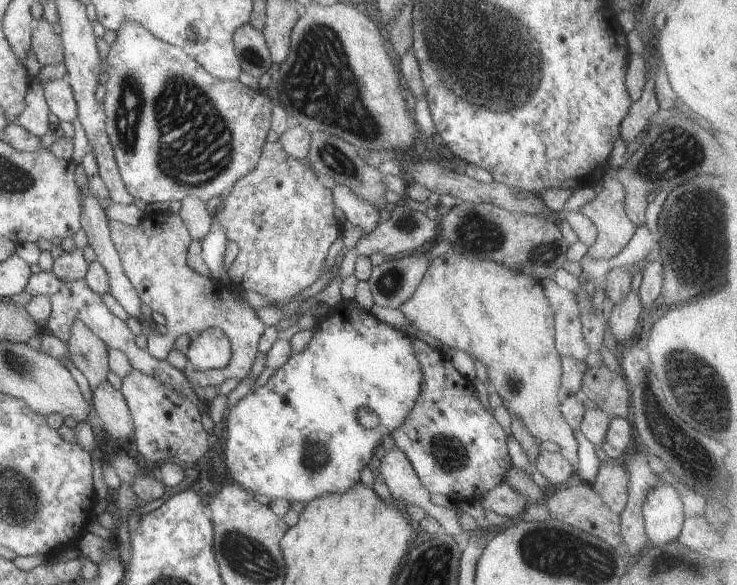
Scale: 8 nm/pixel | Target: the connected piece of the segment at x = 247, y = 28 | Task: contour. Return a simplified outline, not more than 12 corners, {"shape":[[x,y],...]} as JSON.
{"shape":[[246,23],[233,43],[244,72],[260,78],[273,58],[262,31]]}

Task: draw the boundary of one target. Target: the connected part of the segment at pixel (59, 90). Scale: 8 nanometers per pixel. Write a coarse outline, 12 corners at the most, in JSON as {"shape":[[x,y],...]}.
{"shape":[[47,80],[43,91],[49,111],[60,122],[77,118],[70,85]]}

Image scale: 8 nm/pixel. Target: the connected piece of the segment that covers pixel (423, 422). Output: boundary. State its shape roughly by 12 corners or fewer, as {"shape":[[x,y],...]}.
{"shape":[[448,355],[391,434],[429,493],[478,501],[513,467],[509,434]]}

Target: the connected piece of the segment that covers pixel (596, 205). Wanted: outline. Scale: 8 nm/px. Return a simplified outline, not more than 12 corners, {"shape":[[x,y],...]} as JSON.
{"shape":[[603,182],[579,212],[597,228],[588,256],[613,259],[637,226],[624,206],[625,188]]}

